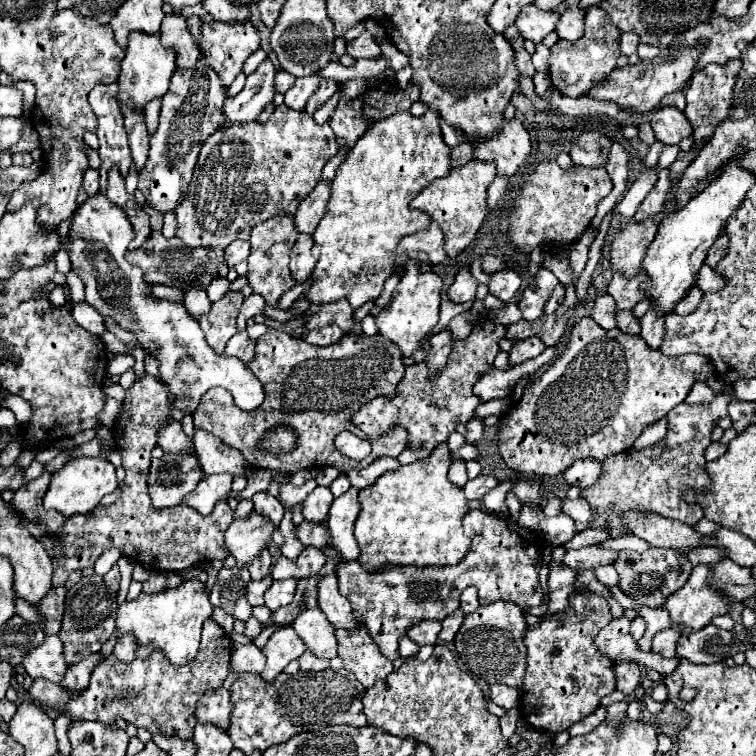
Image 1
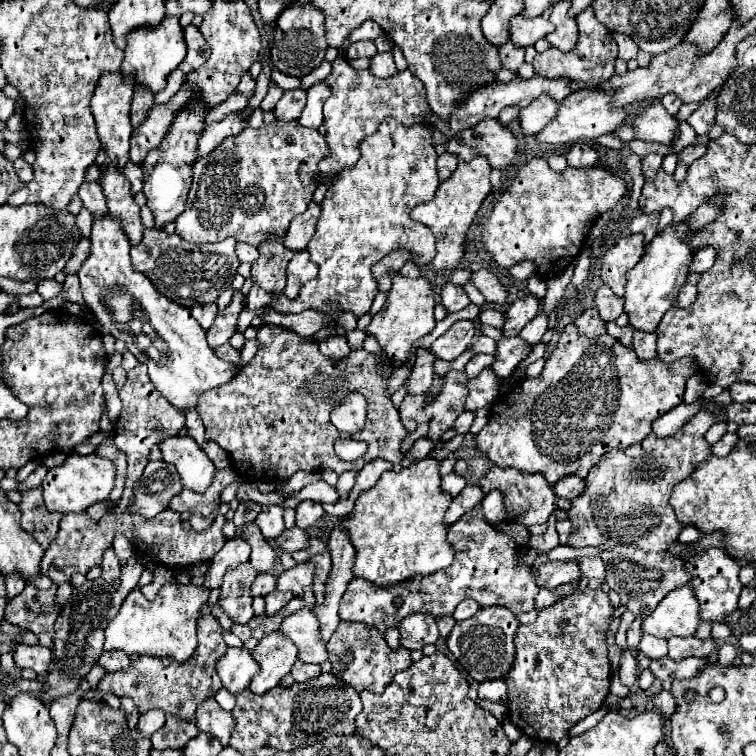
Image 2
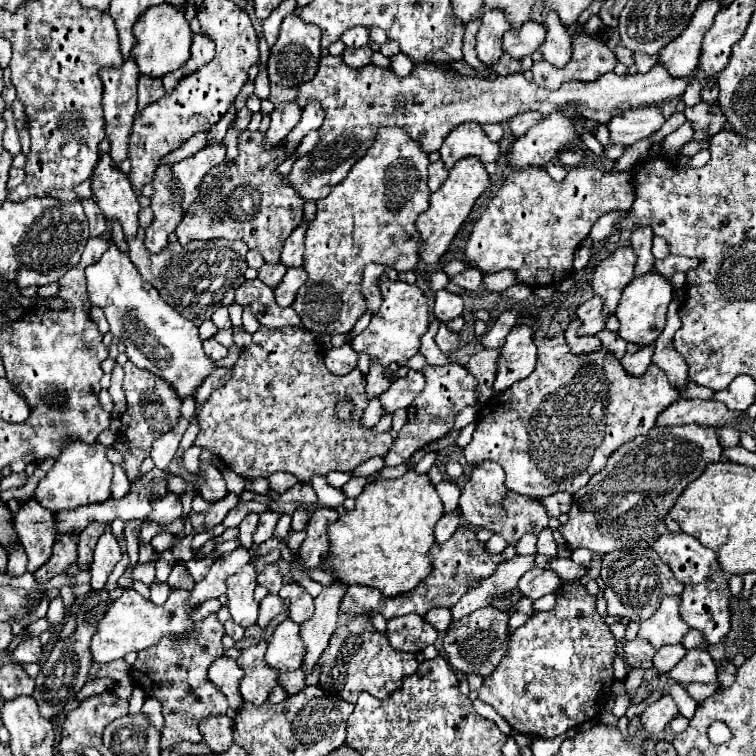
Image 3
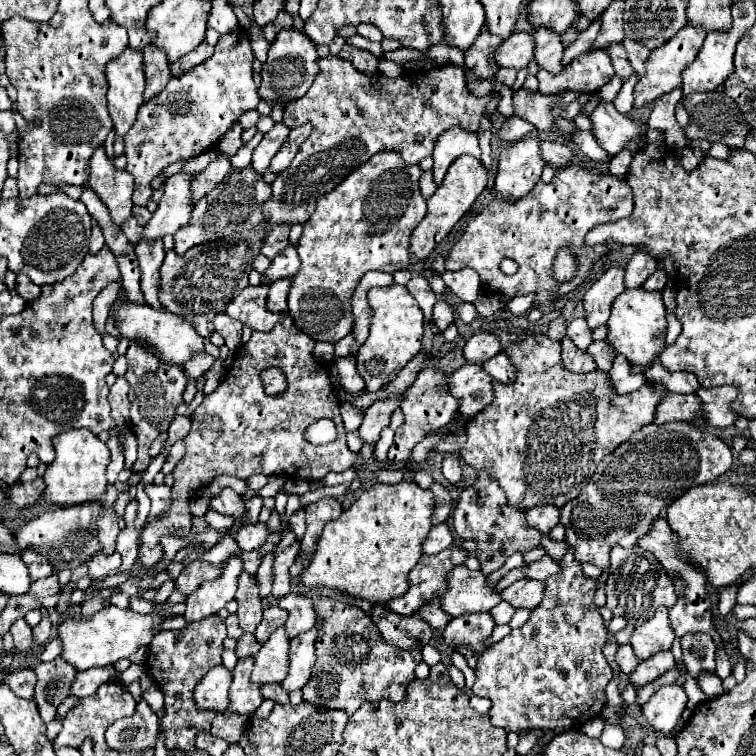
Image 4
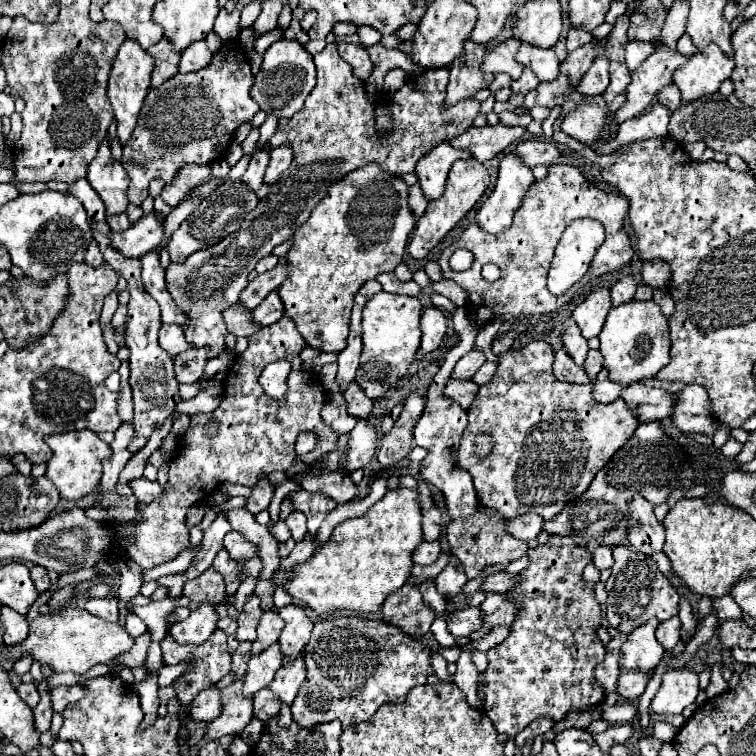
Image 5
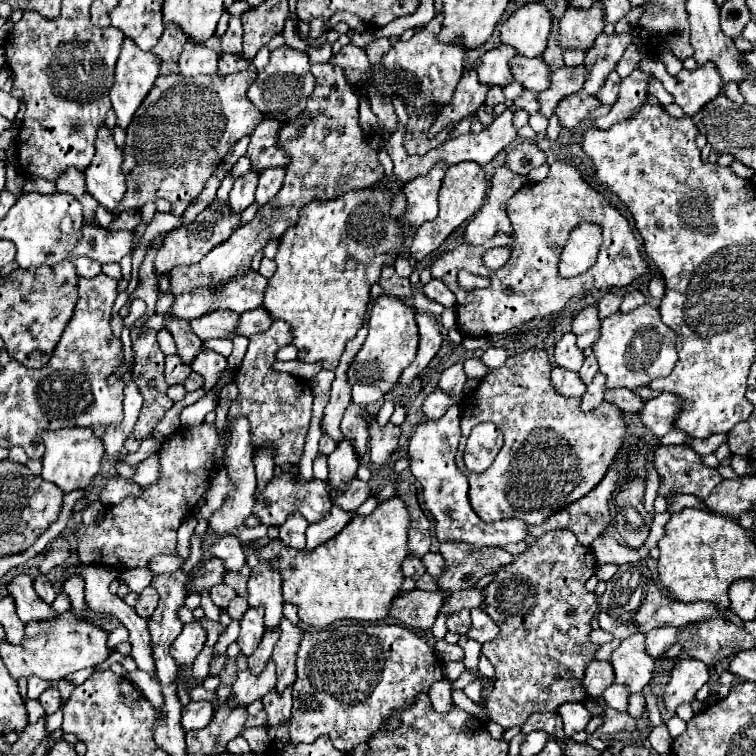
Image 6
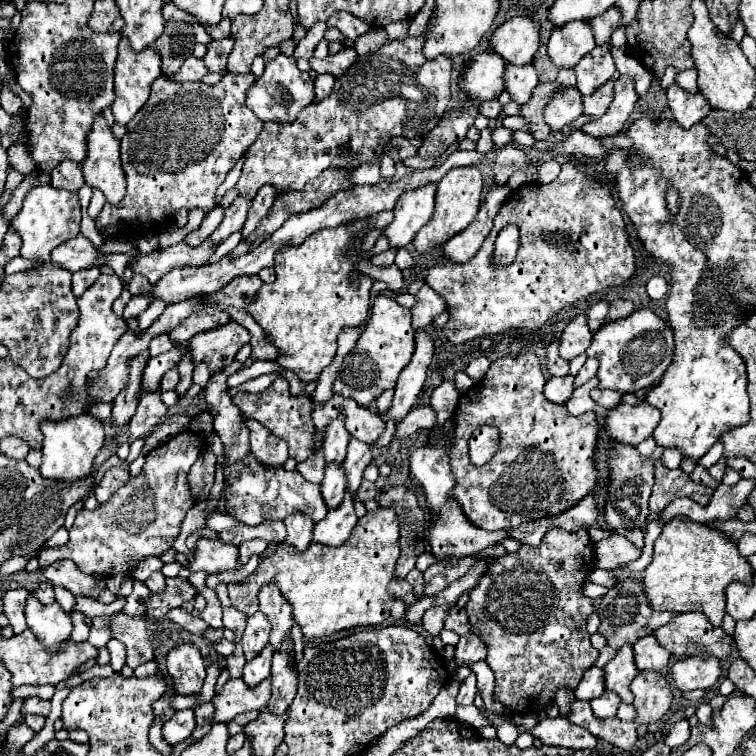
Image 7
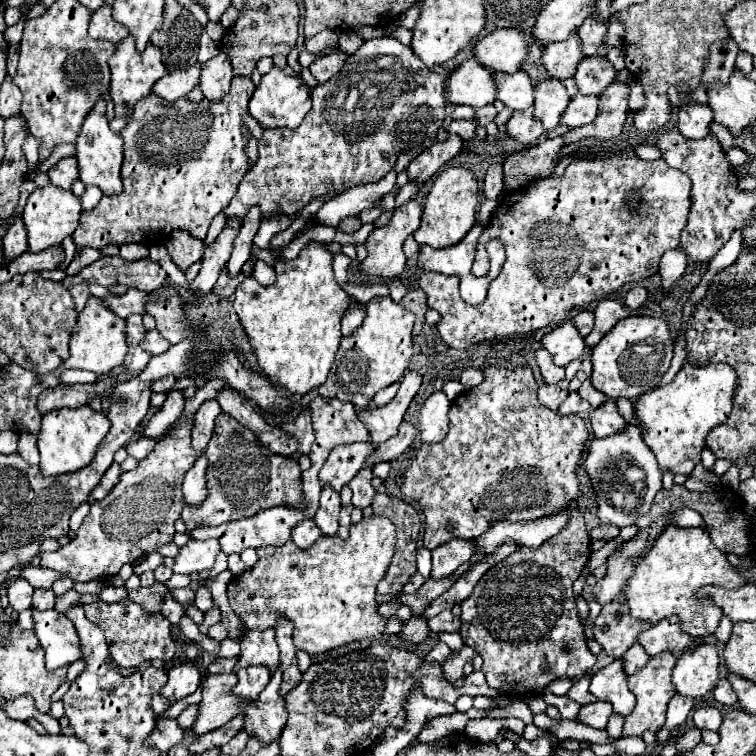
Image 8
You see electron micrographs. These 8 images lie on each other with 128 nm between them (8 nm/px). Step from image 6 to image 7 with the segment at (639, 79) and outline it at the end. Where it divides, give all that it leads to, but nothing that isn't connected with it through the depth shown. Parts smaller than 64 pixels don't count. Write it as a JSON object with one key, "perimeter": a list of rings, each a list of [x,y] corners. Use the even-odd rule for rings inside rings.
{"perimeter":[[[620,76],[614,82],[614,100],[608,106],[606,114],[602,118],[596,118],[596,120],[586,122],[580,130],[584,134],[596,136],[596,138],[618,134],[622,130],[624,122],[634,112],[636,100],[638,100],[638,94],[634,90],[634,80],[630,76]]]}

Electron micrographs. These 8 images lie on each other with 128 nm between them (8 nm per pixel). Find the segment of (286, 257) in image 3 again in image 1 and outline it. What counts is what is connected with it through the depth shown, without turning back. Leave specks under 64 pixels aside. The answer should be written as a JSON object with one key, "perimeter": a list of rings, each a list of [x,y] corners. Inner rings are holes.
{"perimeter":[[[318,182],[318,186],[302,200],[302,204],[294,216],[294,224],[296,224],[298,232],[314,234],[318,222],[322,220],[322,216],[326,212],[328,196],[330,196],[330,184]]]}

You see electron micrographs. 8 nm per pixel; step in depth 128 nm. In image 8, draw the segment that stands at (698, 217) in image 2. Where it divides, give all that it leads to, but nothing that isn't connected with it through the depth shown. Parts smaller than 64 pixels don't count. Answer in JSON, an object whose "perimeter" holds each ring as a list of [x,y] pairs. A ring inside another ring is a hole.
{"perimeter":[[[628,316],[620,320],[594,348],[592,348],[592,386],[612,400],[626,398],[634,402],[648,390],[654,390],[672,360],[672,338],[664,320],[650,316]]]}

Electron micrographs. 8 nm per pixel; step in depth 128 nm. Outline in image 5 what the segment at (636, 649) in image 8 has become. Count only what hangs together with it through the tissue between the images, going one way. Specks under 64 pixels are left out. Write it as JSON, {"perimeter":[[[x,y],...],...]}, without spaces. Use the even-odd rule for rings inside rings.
{"perimeter":[[[672,618],[672,620],[666,620],[664,624],[658,624],[656,640],[660,640],[660,644],[666,650],[674,648],[680,640],[680,618]],[[656,722],[653,726],[653,736],[663,742],[672,742],[678,730],[666,722]]]}

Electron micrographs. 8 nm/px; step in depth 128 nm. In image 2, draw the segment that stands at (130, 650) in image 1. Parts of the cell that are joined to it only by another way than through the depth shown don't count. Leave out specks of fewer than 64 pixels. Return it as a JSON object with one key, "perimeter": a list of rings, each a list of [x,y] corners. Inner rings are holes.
{"perimeter":[[[104,652],[100,656],[100,666],[106,670],[106,672],[118,672],[118,670],[124,670],[128,668],[130,664],[130,658],[126,652]]]}

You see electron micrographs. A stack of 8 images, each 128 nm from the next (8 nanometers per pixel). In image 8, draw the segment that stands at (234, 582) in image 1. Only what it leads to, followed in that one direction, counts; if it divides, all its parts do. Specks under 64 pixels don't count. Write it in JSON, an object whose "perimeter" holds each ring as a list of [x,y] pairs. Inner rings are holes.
{"perimeter":[[[268,628],[268,632],[248,632],[240,640],[240,654],[238,664],[234,666],[234,672],[244,666],[266,666],[272,672],[280,666],[278,658],[278,644],[274,640],[274,630]]]}

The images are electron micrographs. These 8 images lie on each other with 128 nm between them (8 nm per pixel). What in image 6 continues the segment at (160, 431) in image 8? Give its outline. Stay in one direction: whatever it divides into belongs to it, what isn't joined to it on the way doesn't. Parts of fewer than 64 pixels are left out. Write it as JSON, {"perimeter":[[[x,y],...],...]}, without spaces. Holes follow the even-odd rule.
{"perimeter":[[[176,320],[176,324],[168,324],[168,332],[174,336],[180,360],[192,366],[192,360],[198,356],[202,348],[202,340],[198,336],[192,336],[192,332],[188,332],[188,324],[184,324],[184,320]]]}

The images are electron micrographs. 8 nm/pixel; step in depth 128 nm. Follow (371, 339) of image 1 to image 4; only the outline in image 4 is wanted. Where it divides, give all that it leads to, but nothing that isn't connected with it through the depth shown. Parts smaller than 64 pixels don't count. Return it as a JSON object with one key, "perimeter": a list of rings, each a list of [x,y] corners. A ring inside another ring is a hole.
{"perimeter":[[[286,314],[270,332],[252,332],[250,342],[236,350],[238,356],[234,356],[228,368],[230,372],[226,372],[218,390],[204,396],[202,404],[192,414],[192,430],[184,438],[186,456],[172,472],[174,486],[170,508],[162,512],[158,520],[148,522],[140,534],[138,560],[146,568],[152,568],[162,560],[162,536],[184,538],[190,534],[192,516],[188,512],[188,500],[196,494],[196,488],[208,486],[220,474],[232,474],[240,480],[246,480],[252,474],[288,474],[288,478],[322,480],[330,470],[344,472],[356,464],[358,454],[352,454],[346,446],[340,404],[328,380],[328,370],[312,358],[314,344],[316,342],[308,340]],[[270,366],[278,366],[286,372],[288,390],[282,396],[268,396],[264,392],[260,372]],[[320,418],[330,418],[336,424],[338,438],[324,446],[312,446],[302,434]],[[314,464],[318,464],[318,476],[304,476],[304,470]]]}

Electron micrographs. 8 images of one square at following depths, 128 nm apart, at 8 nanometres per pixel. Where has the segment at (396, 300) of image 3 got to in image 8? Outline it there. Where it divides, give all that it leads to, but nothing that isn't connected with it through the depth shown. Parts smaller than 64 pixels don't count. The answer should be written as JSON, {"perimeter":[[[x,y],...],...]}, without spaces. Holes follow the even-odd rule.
{"perimeter":[[[372,298],[368,302],[364,322],[356,328],[356,332],[342,338],[332,370],[326,382],[318,388],[318,394],[324,400],[338,398],[340,402],[366,408],[378,390],[398,382],[408,370],[412,358],[412,326],[414,316],[406,308],[392,302],[390,298]]]}

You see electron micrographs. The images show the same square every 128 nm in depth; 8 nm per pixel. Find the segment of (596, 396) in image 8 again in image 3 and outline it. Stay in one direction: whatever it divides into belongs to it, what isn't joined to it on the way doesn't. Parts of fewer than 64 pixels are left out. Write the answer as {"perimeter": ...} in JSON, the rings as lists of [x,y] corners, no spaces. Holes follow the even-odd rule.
{"perimeter":[[[678,398],[674,404],[670,404],[666,410],[660,412],[656,424],[658,426],[684,426],[684,424],[700,424],[700,426],[724,426],[732,424],[734,420],[744,418],[744,414],[736,416],[734,412],[728,412],[724,404],[718,404],[716,400],[686,400]]]}

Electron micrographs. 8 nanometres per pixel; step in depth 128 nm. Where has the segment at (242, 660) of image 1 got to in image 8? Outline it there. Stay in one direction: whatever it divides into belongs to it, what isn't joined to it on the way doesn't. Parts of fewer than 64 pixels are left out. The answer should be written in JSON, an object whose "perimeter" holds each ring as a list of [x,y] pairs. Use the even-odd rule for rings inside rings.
{"perimeter":[[[156,718],[156,726],[152,730],[152,734],[148,736],[148,740],[144,740],[146,748],[158,748],[160,752],[168,752],[174,744],[178,744],[182,740],[184,732],[178,728],[176,718]]]}

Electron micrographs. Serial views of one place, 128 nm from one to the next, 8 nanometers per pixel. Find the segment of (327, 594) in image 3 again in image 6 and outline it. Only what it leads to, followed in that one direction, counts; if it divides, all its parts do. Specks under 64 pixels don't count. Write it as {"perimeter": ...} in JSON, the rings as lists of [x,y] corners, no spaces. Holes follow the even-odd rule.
{"perimeter":[[[292,688],[284,690],[284,696],[278,696],[276,690],[268,692],[268,696],[264,696],[262,704],[264,704],[264,710],[268,714],[266,728],[280,726],[282,722],[286,722],[290,718],[290,710],[292,710]]]}

